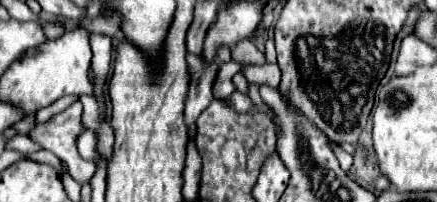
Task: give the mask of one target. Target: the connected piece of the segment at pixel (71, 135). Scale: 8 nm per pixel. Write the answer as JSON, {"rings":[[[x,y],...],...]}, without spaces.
{"rings":[[[75,102],[65,112],[59,112],[45,124],[35,126],[29,136],[45,150],[51,150],[61,160],[65,160],[73,180],[83,184],[91,180],[91,174],[95,172],[95,164],[81,160],[81,156],[77,154],[77,136],[83,130],[85,128],[81,128],[81,104]]]}

